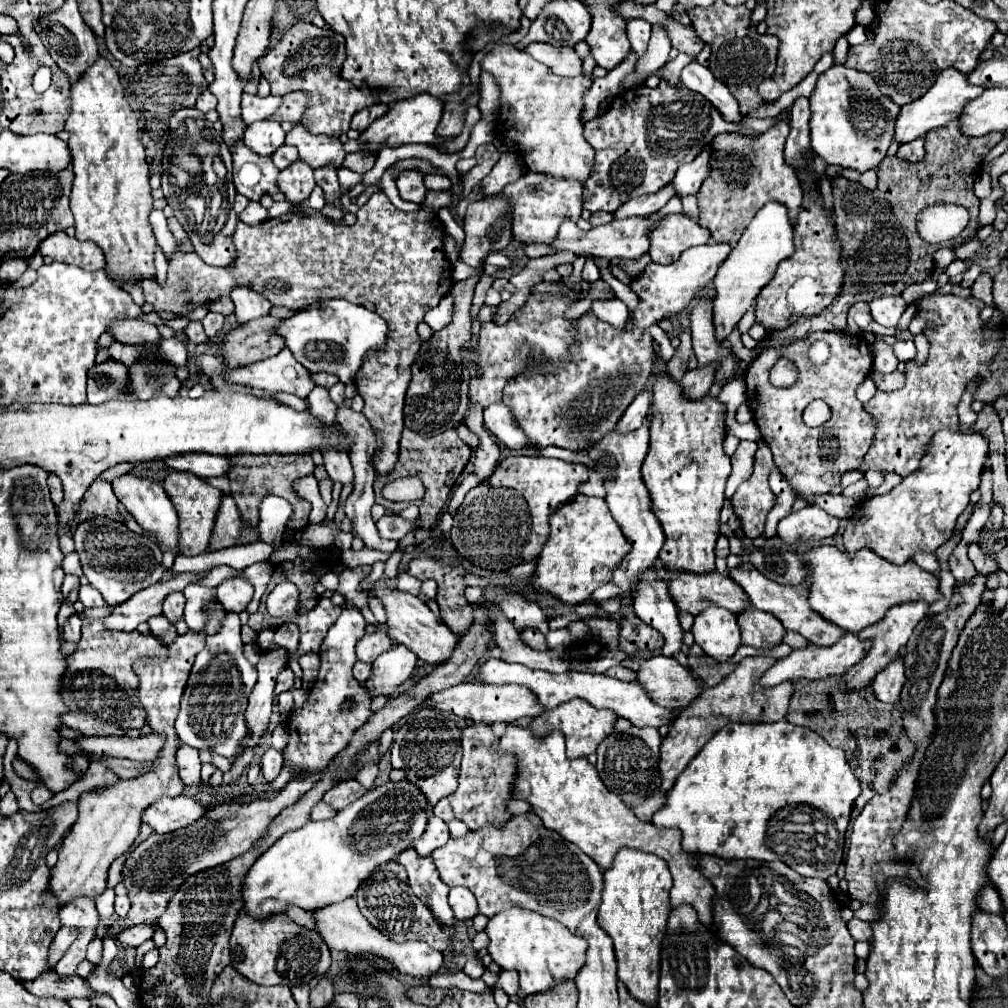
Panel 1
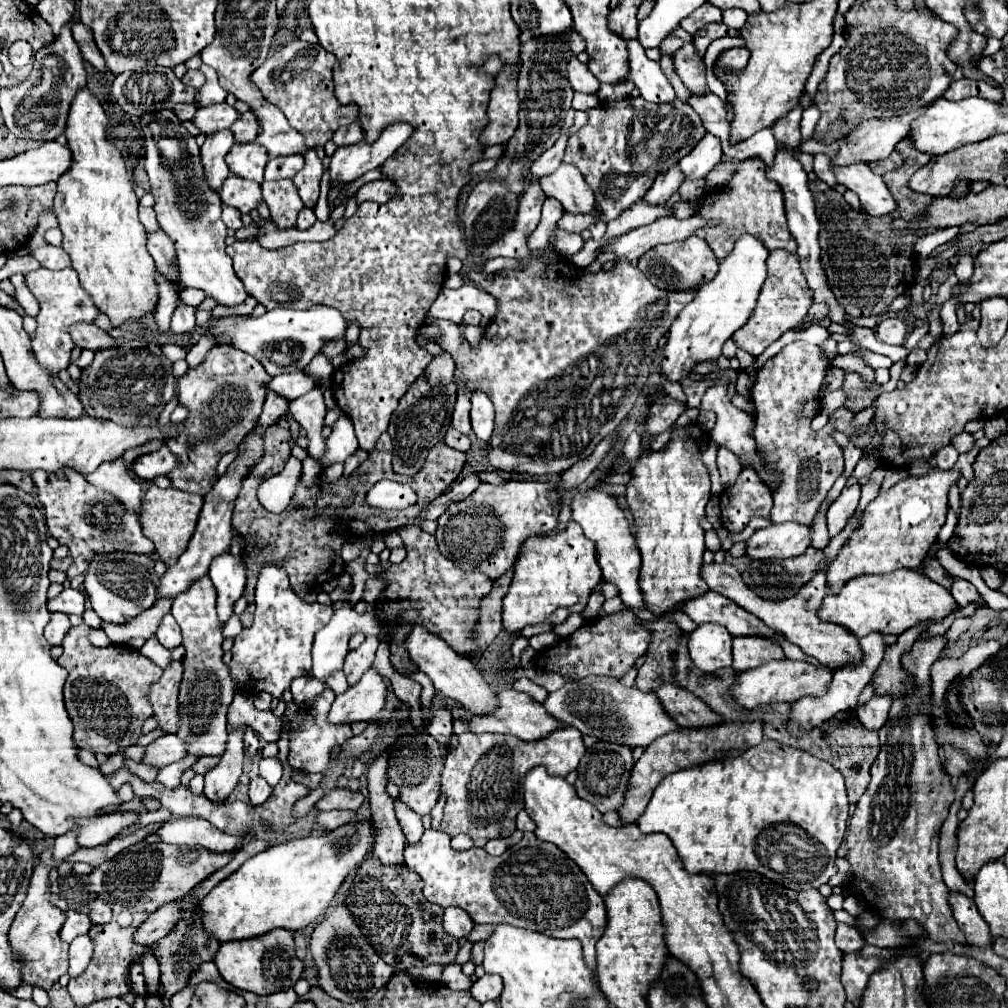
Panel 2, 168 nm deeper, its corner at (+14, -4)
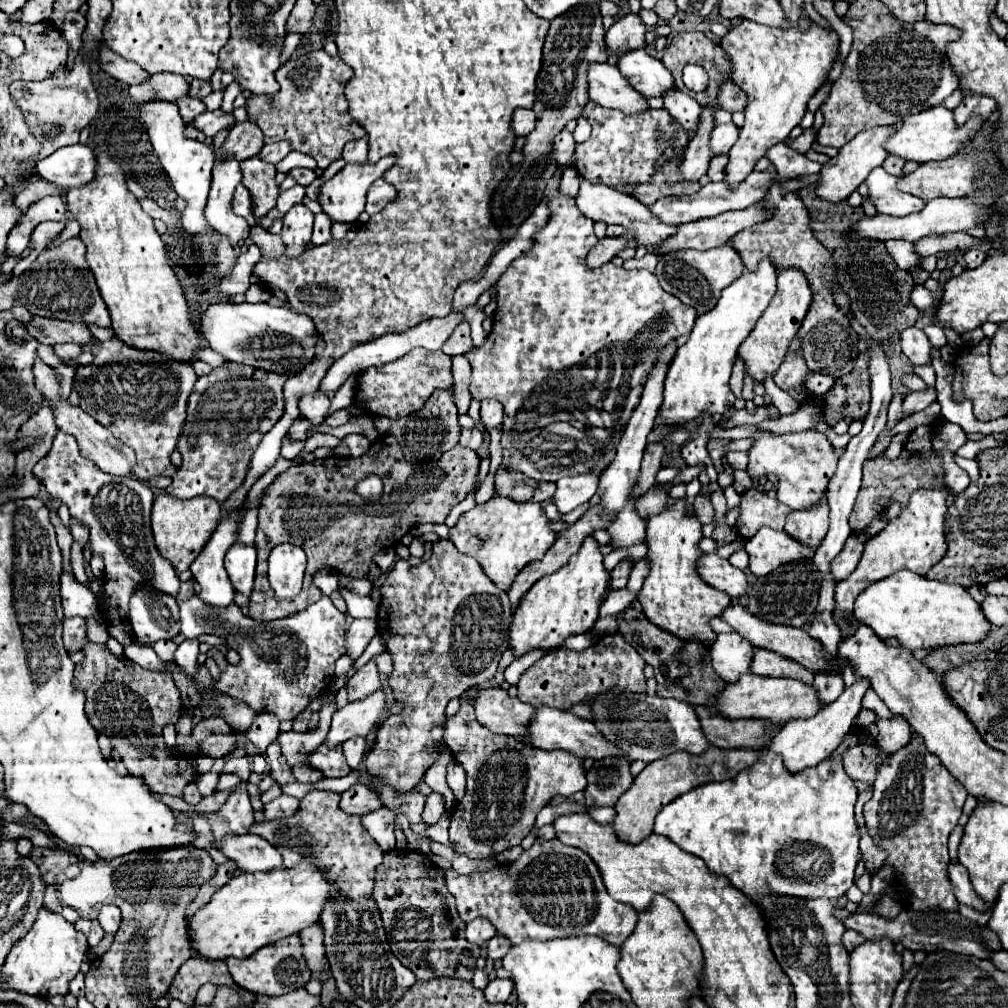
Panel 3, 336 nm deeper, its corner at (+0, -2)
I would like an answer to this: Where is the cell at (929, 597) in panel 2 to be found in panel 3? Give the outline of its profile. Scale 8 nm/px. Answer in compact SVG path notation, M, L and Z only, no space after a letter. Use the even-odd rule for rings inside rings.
M906 569L864 589L856 597L854 617L868 625L880 639L896 637L898 643L910 651L982 641L992 627L990 621L986 621L980 605L966 593L962 585L932 581Z

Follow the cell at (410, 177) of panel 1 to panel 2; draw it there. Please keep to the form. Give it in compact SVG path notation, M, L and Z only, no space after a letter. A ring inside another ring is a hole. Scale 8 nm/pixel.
M372 181L366 183L362 189L356 191L356 203L364 203L364 201L376 201L376 203L388 203L394 195L394 185L390 181Z

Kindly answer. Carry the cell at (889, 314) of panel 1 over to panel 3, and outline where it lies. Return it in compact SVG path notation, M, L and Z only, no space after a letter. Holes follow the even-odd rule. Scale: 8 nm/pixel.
M908 327L900 333L900 347L914 365L926 365L930 361L932 345L924 331L918 327Z

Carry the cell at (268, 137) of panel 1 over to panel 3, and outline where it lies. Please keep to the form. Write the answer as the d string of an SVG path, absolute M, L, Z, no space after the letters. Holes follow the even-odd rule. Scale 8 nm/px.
M258 155L240 161L242 169L242 183L252 193L254 201L254 217L260 219L266 215L278 197L278 183L276 183L276 167L272 163L262 161Z

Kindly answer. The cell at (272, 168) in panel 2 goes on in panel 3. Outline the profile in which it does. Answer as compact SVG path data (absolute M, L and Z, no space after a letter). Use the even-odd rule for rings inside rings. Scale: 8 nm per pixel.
M302 167L292 169L288 175L292 175L298 185L310 185L316 179L316 173L312 169L302 169Z

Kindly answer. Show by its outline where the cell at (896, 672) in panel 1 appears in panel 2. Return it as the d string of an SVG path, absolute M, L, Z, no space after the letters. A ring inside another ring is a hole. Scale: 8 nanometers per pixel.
M874 695L866 705L856 707L858 721L870 731L880 731L888 721L890 705L892 705L890 697L876 697Z

